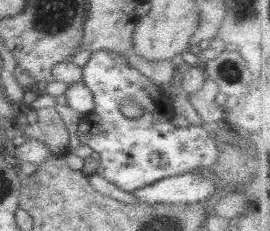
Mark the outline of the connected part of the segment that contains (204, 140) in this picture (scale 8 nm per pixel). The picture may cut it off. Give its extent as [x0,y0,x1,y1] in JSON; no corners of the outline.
[77,50,218,193]

